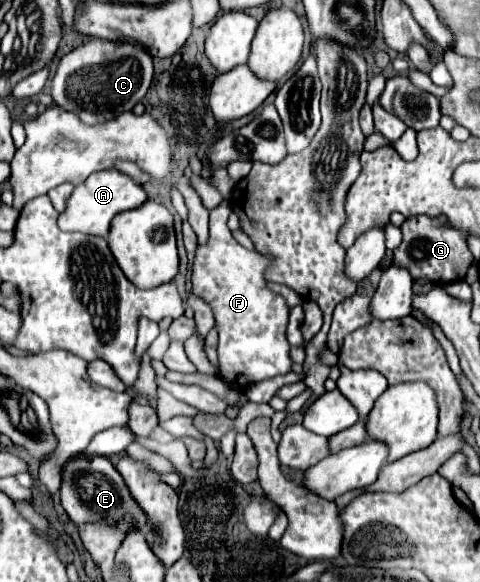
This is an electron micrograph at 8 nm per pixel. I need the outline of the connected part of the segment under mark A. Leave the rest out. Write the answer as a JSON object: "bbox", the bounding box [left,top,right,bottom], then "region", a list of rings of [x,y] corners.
{"bbox":[59,168,147,236],"region":[[[111,168],[111,170],[101,170],[93,172],[83,184],[79,184],[67,204],[67,210],[59,216],[59,228],[65,232],[83,232],[83,234],[93,234],[93,236],[109,236],[109,224],[115,214],[125,212],[125,210],[135,210],[147,200],[145,190],[141,184],[131,180],[127,174]]]}

